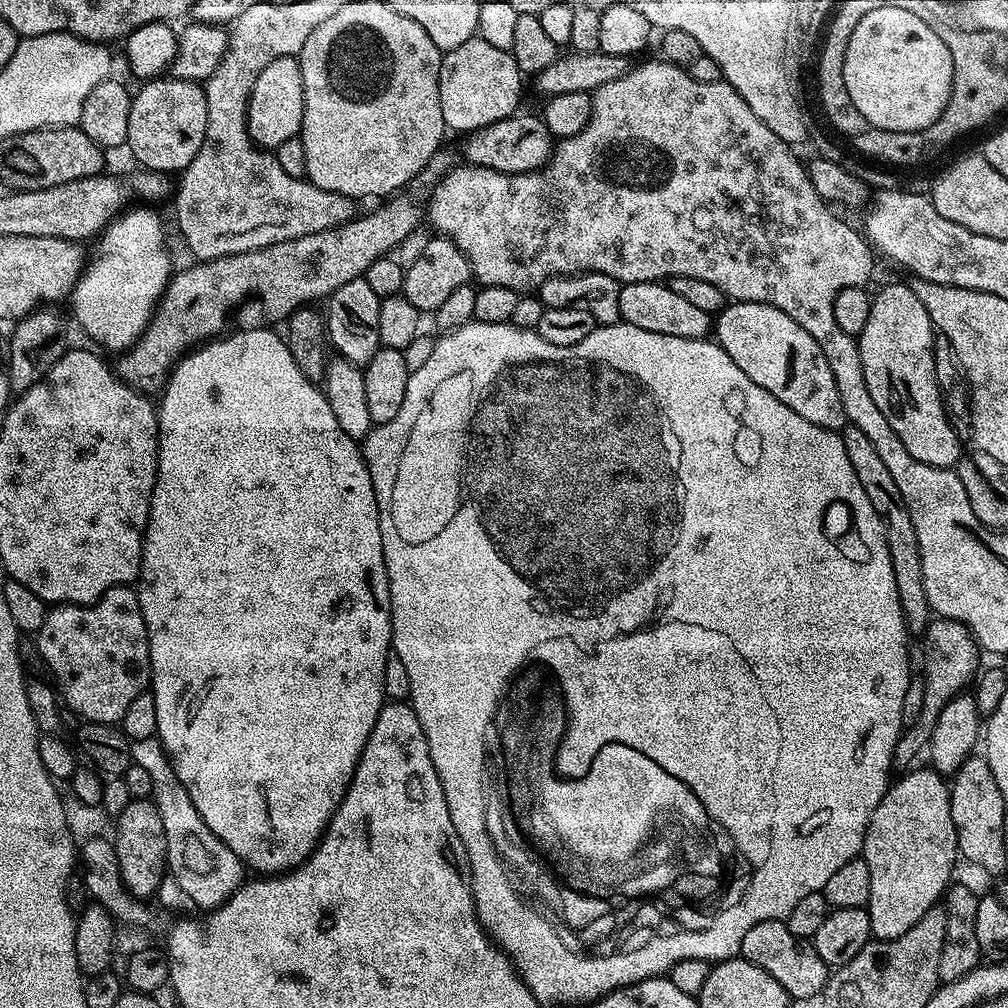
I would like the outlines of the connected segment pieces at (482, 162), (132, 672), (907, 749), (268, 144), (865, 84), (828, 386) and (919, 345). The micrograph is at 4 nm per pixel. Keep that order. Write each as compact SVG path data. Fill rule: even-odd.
M520 115L507 116L490 126L482 126L467 133L463 137L464 156L468 159L465 161L473 168L489 168L510 174L534 172L543 168L552 155L554 138L546 130L544 121L539 115Z
M135 587L109 588L92 604L55 605L49 611L46 622L42 622L39 632L35 633L34 640L47 671L58 674L57 680L68 684L102 684L102 694L106 694L106 724L119 725L130 702L134 702L134 698L149 687L152 667L148 653L148 631Z
M936 618L929 623L922 633L924 639L924 693L922 694L922 714L914 727L907 729L896 742L895 763L908 764L916 755L923 753L928 746L928 739L936 725L938 714L954 697L961 695L964 688L977 679L981 671L980 656L982 649L976 643L972 632L962 622Z
M297 57L278 58L258 74L254 90L248 99L248 133L253 144L265 149L275 150L286 142L286 138L299 136L304 113L304 87L302 70Z
M882 6L862 22L858 22L854 34L850 34L850 42L846 46L842 78L846 78L846 90L850 99L862 118L873 129L882 132L917 132L930 126L942 114L952 96L952 79L954 78L954 62L950 58L950 50L946 50L946 42L917 18L910 10L898 6Z
M732 302L715 317L714 336L726 354L730 354L734 366L738 366L750 382L758 382L758 386L774 394L778 402L786 402L786 406L802 414L806 422L833 430L843 429L846 421L842 398L838 398L830 362L826 362L826 354L818 342L814 342L790 314L782 314L782 310L769 304Z
M907 283L888 284L879 293L873 295L872 305L870 306L870 319L866 321L866 330L862 330L862 334L858 337L860 346L860 357L862 358L862 374L866 374L866 387L870 389L870 398L874 398L874 406L878 406L878 410L882 410L882 414L886 414L886 422L890 422L890 426L898 434L898 438L902 438L902 446L906 446L906 450L910 450L910 454L914 458L918 458L918 462L926 462L932 468L950 468L955 469L956 464L962 458L960 452L960 440L956 437L956 432L952 429L952 424L948 421L948 416L944 413L944 400L940 397L940 384L936 381L936 356L932 353L932 336L934 337L934 329L930 314L926 314L926 306L922 306L922 302L918 302L918 297L914 295L914 290L910 290Z

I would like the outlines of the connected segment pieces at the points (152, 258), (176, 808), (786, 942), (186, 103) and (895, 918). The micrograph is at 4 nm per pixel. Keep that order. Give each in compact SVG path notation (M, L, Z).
M142 208L116 217L99 237L100 249L70 297L80 328L104 348L126 350L144 332L160 296L173 275L172 260L164 249L164 224L156 212Z
M157 737L140 739L132 745L132 760L150 774L152 802L159 810L166 830L166 866L171 877L194 900L197 909L206 912L220 908L244 883L246 866L206 824L202 822L185 786L179 782L167 752Z
M783 920L758 922L758 926L752 927L746 938L742 938L740 956L754 966L766 970L766 974L770 974L770 978L781 984L789 997L796 1002L808 1000L811 996L819 997L830 977L828 965L822 962L822 958L818 958L811 943L790 934L787 923Z
M157 78L139 85L140 93L137 91L132 98L130 106L130 130L128 131L127 151L132 151L132 156L144 168L149 168L152 174L179 174L184 171L190 162L194 162L194 154L198 154L198 146L202 146L202 138L206 138L206 94L203 87L194 80L174 80L171 78Z
M925 766L917 772L906 773L897 784L895 781L882 802L878 802L864 835L862 853L866 866L870 866L870 898L867 910L875 939L893 940L906 934L906 930L910 930L910 926L914 926L914 922L918 922L918 918L926 914L926 910L937 907L938 901L949 887L953 879L952 867L958 861L956 831L950 818L949 791L949 781L939 772Z

